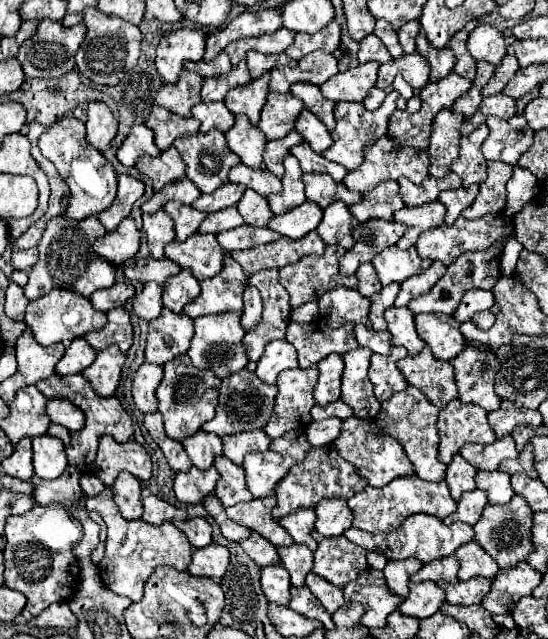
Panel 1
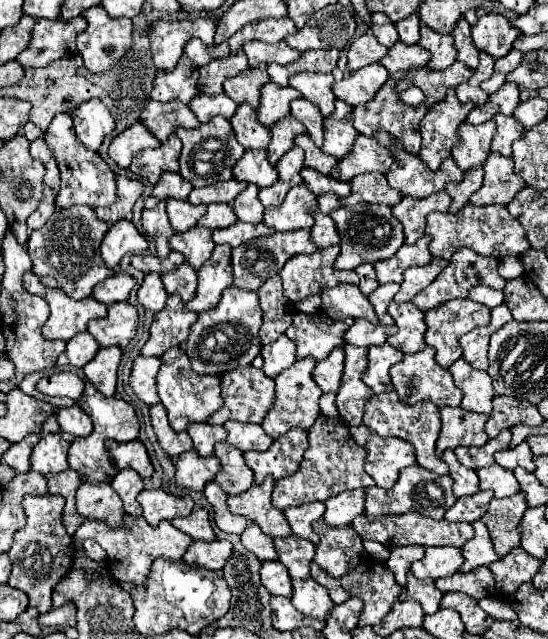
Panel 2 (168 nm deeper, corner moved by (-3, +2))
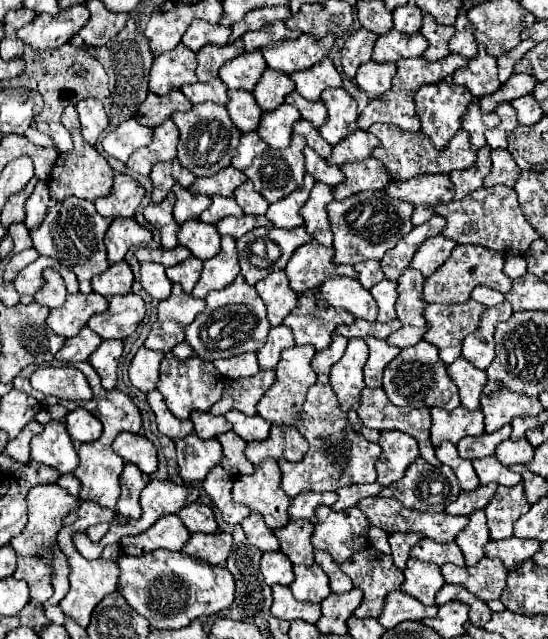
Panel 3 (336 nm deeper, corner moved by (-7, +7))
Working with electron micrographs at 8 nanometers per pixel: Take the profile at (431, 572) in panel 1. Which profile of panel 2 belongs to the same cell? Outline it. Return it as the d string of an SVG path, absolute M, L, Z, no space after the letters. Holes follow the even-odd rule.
M428 547L426 555L412 563L412 575L418 579L440 579L460 571L462 563L462 551L456 547Z

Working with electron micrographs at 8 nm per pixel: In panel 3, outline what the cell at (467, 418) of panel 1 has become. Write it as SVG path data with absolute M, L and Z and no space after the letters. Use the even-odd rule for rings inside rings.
M458 406L456 410L442 410L442 408L432 408L432 444L440 446L440 442L450 440L452 444L458 444L460 438L464 436L480 436L484 434L484 418L480 410L466 410L462 406Z

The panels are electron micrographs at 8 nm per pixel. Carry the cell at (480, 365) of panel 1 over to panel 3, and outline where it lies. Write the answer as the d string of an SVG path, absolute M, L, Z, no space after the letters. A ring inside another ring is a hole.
M458 358L448 366L448 374L452 382L458 386L460 402L468 410L476 410L480 406L480 392L486 384L486 372L472 366L468 360Z

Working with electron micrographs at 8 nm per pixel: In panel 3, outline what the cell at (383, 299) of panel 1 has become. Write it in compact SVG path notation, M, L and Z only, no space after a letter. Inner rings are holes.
M382 280L374 288L370 288L370 294L374 296L374 300L378 304L378 318L376 320L378 322L390 322L390 320L394 320L396 318L394 304L396 304L396 298L398 298L396 282Z

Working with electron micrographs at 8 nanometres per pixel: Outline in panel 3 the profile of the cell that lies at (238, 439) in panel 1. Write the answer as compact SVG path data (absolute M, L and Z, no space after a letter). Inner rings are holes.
M230 410L226 414L226 420L232 424L232 430L246 442L252 440L266 440L268 438L268 430L270 430L270 422L264 422L264 418L256 416L246 416L244 412L236 412Z

